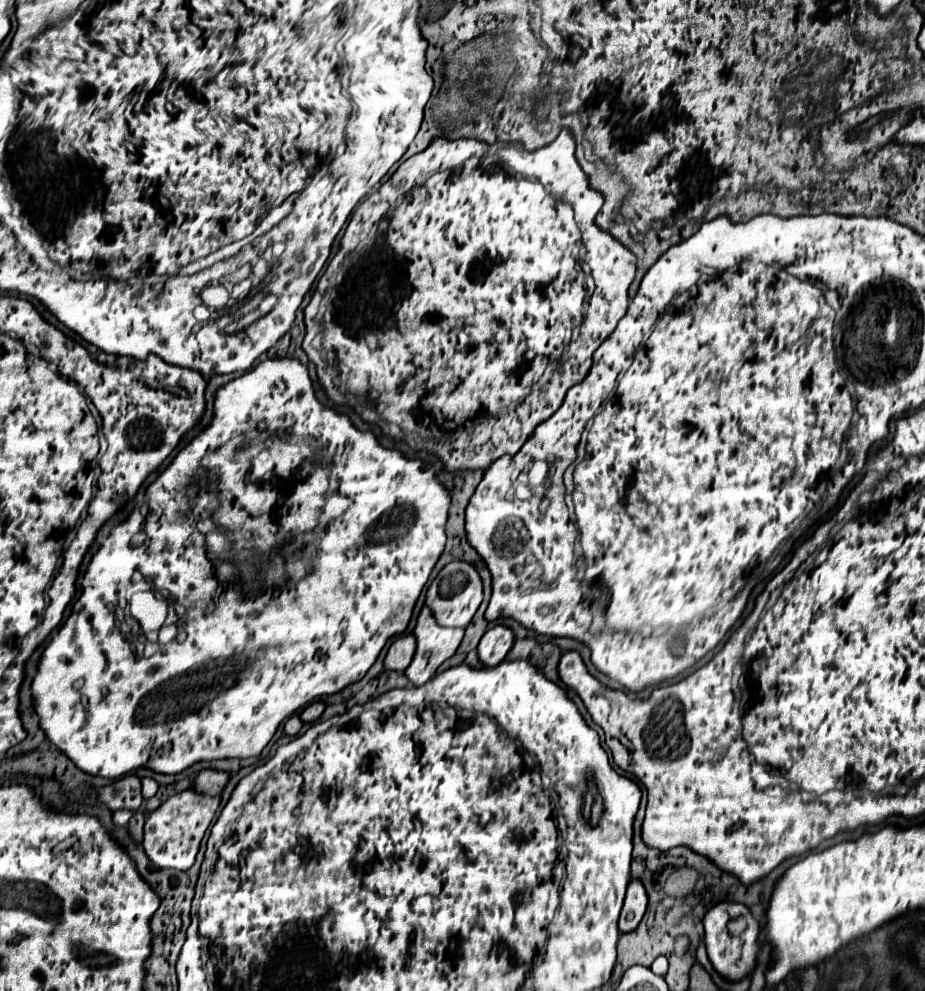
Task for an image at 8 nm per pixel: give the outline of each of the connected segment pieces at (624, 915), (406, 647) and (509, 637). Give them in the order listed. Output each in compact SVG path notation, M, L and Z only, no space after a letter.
M633 879L627 887L627 897L621 909L621 917L619 917L619 933L631 933L637 929L637 925L643 919L647 907L647 893L645 887L641 885L639 879Z
M413 635L399 637L397 641L393 641L393 645L387 651L385 669L405 671L413 659L413 653L415 653L415 637Z
M495 625L493 629L489 629L483 635L483 639L481 639L479 647L477 647L479 659L485 665L495 667L495 665L499 665L507 657L507 653L513 647L513 643L515 643L513 631L509 627L505 627L505 625Z

